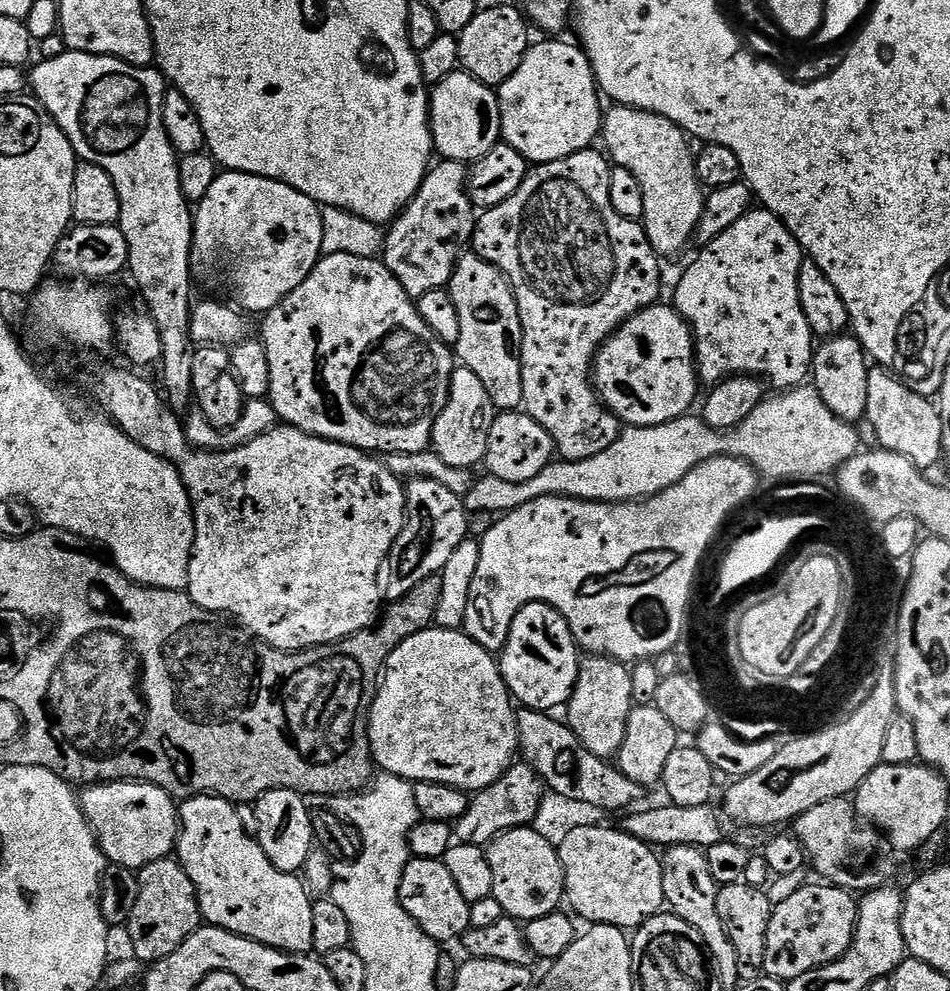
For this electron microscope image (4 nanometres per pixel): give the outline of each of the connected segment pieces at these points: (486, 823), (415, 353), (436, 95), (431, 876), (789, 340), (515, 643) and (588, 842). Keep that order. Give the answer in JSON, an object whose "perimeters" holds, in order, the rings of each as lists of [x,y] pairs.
{"perimeters":[[[[525,762],[513,763],[508,771],[498,778],[489,788],[475,793],[468,801],[466,814],[462,814],[454,824],[454,836],[461,844],[487,846],[496,837],[511,828],[531,825],[538,814],[539,807],[546,795],[546,784],[539,773]]],[[[354,254],[321,255],[314,270],[310,270],[306,282],[302,282],[302,286],[298,286],[298,290],[291,292],[281,304],[270,309],[263,320],[262,343],[270,362],[270,390],[267,399],[285,425],[300,428],[312,436],[321,436],[323,440],[337,440],[340,444],[348,444],[351,448],[359,448],[361,452],[369,454],[403,454],[407,457],[406,455],[416,456],[419,452],[429,451],[436,419],[438,414],[442,414],[448,401],[454,371],[454,352],[436,337],[434,330],[430,330],[426,322],[422,322],[422,314],[417,310],[413,297],[402,290],[398,278],[390,274],[383,259]]],[[[457,70],[430,92],[430,123],[435,151],[445,160],[475,162],[501,143],[500,97],[469,72]]],[[[409,859],[400,883],[400,905],[414,918],[414,922],[430,939],[459,941],[464,933],[472,928],[470,910],[472,905],[462,898],[458,882],[454,882],[450,870],[446,870],[443,860]]],[[[749,210],[730,226],[730,230],[722,230],[714,242],[699,249],[696,261],[681,274],[676,284],[674,307],[691,327],[696,371],[705,385],[747,374],[763,378],[769,385],[772,383],[776,387],[773,389],[791,390],[809,379],[814,355],[814,333],[798,294],[798,274],[806,253],[783,220],[770,211],[756,211]]],[[[538,603],[527,604],[522,606],[522,610],[518,610],[518,614],[510,626],[506,646],[499,653],[498,663],[506,686],[509,692],[512,693],[513,701],[517,705],[533,712],[552,714],[555,713],[555,708],[563,709],[569,698],[571,698],[578,682],[581,659],[581,649],[578,647],[576,639],[572,637],[572,631],[564,615],[557,608],[549,606],[549,604]]],[[[582,826],[559,841],[566,904],[589,925],[609,924],[635,930],[651,916],[661,915],[660,907],[666,901],[664,865],[649,845],[619,827],[608,827]]]]}

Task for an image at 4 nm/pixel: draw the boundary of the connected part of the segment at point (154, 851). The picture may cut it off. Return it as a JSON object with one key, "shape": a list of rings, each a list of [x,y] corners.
{"shape":[[[101,782],[85,787],[78,799],[84,809],[84,817],[92,825],[92,833],[104,852],[105,861],[139,870],[150,862],[166,860],[173,855],[180,834],[180,817],[177,801],[166,790],[143,782]]]}

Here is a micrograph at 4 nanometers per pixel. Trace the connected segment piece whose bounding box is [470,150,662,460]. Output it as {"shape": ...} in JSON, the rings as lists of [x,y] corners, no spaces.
{"shape":[[[585,150],[553,164],[535,165],[506,202],[479,213],[470,241],[471,251],[499,268],[512,283],[522,322],[522,408],[552,435],[556,452],[565,460],[594,458],[620,437],[622,422],[604,407],[590,373],[604,341],[625,320],[661,299],[661,257],[652,249],[643,223],[622,218],[612,208],[608,200],[610,160],[603,151],[596,151]]]}

